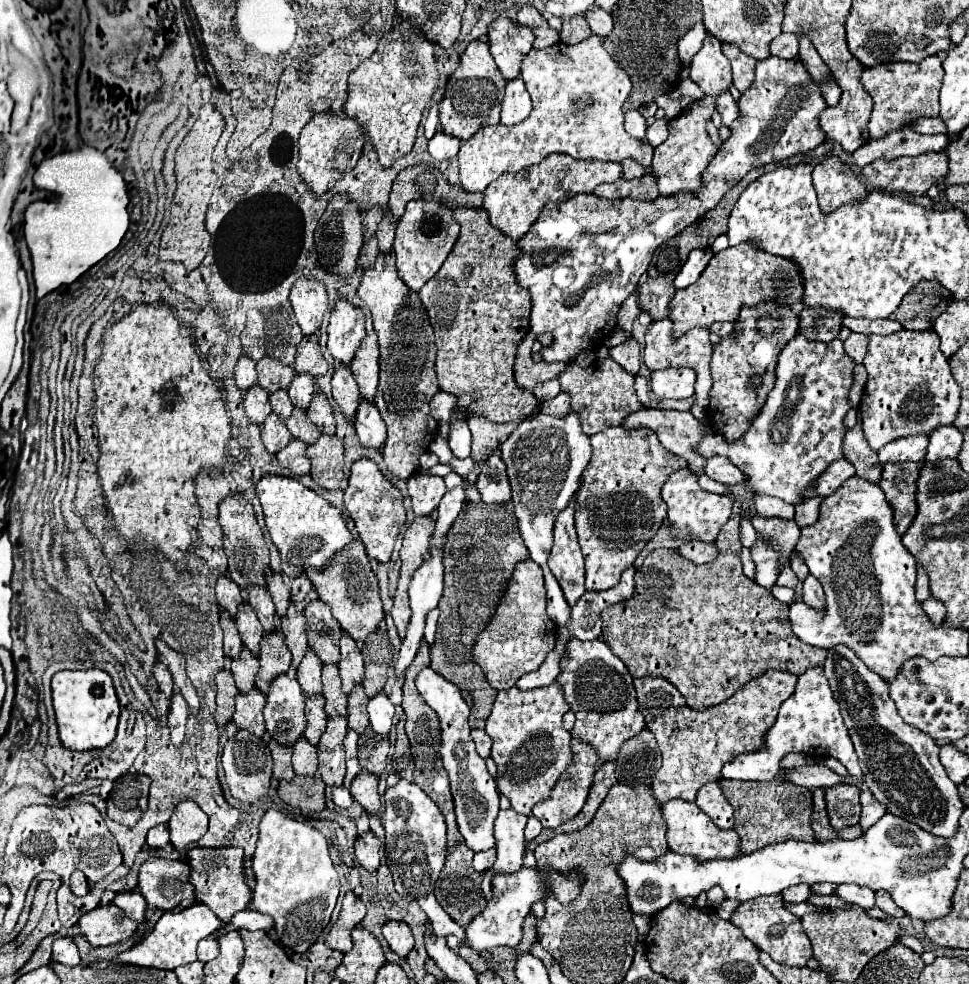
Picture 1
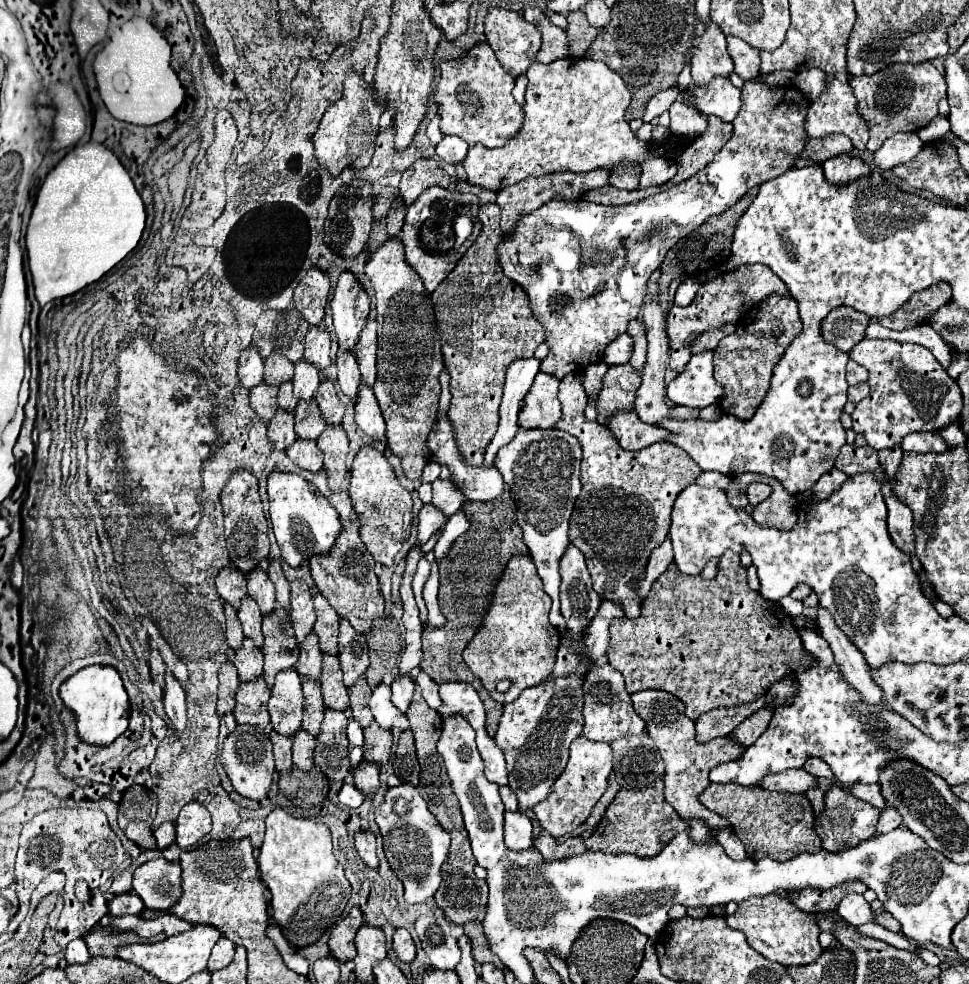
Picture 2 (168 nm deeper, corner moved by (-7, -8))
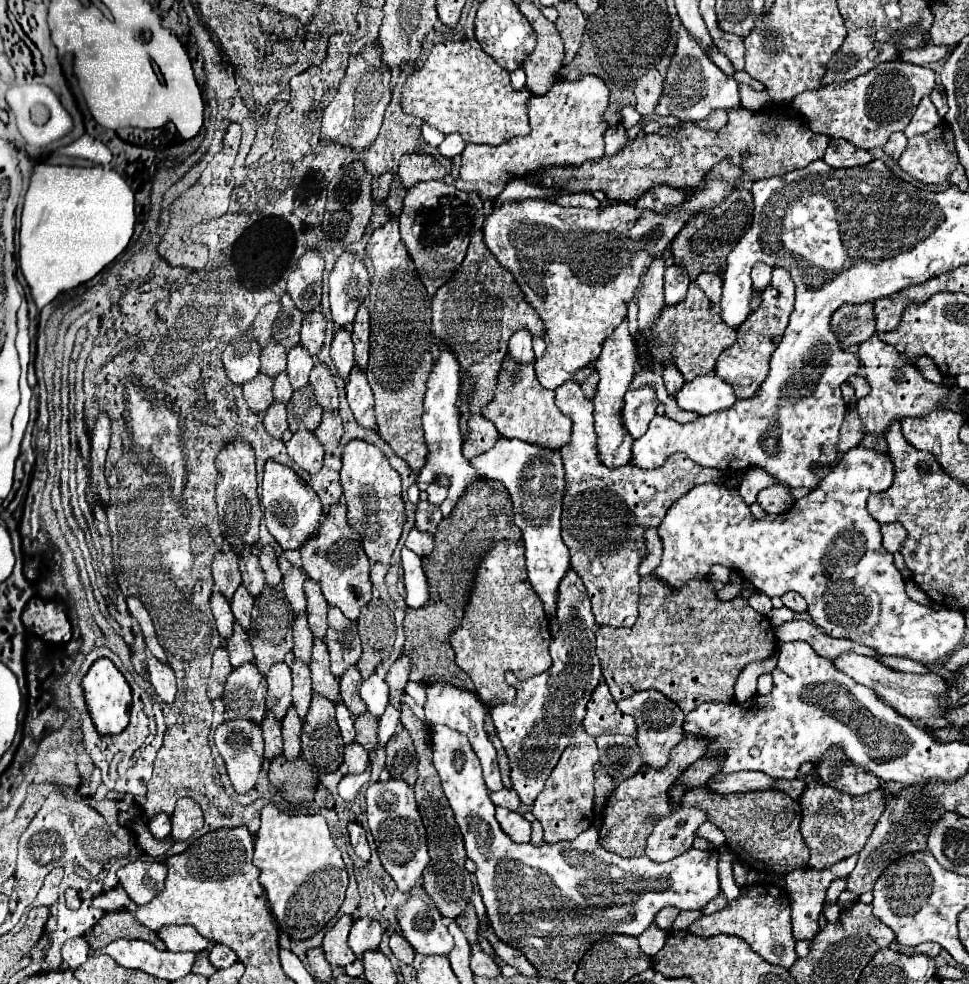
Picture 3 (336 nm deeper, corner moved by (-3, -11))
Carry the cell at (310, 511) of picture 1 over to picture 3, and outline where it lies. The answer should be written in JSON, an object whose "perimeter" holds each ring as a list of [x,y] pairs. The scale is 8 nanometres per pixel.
{"perimeter":[[[268,460],[264,466],[264,480],[262,480],[262,504],[264,504],[264,520],[274,536],[274,540],[282,546],[282,550],[296,550],[310,540],[322,522],[324,510],[318,494],[304,484],[304,480],[288,466]]]}

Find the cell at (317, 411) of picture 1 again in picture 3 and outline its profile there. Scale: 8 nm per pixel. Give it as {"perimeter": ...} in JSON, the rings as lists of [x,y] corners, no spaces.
{"perimeter":[[[316,364],[310,374],[310,386],[314,388],[314,396],[324,410],[338,410],[338,392],[328,372],[326,364]]]}

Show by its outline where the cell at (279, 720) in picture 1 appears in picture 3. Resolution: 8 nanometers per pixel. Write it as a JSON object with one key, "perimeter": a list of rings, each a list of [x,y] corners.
{"perimeter":[[[278,662],[266,676],[268,694],[266,708],[276,716],[276,720],[284,720],[288,708],[292,706],[292,672],[286,662]]]}

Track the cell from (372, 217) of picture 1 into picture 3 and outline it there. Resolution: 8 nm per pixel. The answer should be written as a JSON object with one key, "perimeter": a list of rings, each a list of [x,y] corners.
{"perimeter":[[[382,174],[380,178],[374,180],[374,190],[372,190],[372,198],[374,202],[384,202],[384,198],[390,192],[390,184],[392,184],[392,174]]]}

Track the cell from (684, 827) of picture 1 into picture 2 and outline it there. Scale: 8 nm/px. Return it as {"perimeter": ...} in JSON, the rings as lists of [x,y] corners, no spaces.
{"perimeter":[[[692,819],[692,821],[688,821],[688,825],[690,825],[688,835],[690,835],[692,841],[696,841],[696,843],[714,843],[712,841],[712,831],[704,823]]]}

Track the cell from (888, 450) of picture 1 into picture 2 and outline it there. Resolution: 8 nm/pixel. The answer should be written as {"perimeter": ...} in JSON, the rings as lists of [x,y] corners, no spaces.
{"perimeter":[[[930,431],[930,433],[916,433],[916,435],[906,435],[900,445],[904,451],[914,451],[914,453],[942,453],[948,451],[950,447],[944,443],[940,431]]]}

